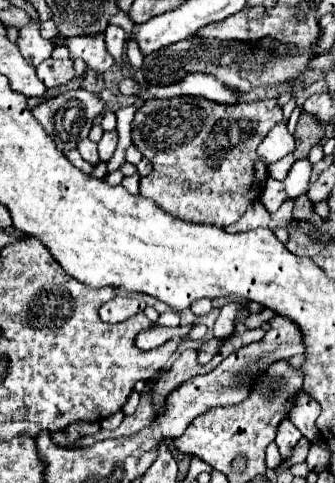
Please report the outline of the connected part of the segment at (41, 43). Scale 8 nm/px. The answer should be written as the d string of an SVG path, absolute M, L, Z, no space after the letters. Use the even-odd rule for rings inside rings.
M38 18L38 22L28 22L18 30L16 44L18 44L22 56L26 58L26 62L30 62L32 66L38 66L46 58L50 58L50 54L54 50L54 44L40 36L40 18Z

